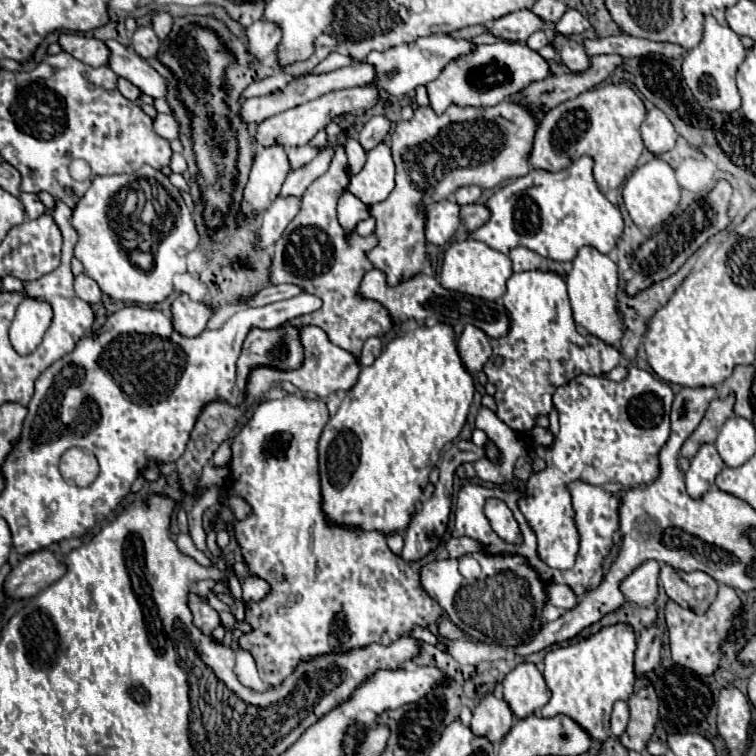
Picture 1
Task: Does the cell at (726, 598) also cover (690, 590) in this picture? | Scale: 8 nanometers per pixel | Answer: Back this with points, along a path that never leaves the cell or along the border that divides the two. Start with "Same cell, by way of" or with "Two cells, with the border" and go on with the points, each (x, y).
Two cells, with the border (667, 600), (674, 601), (677, 605), (690, 609), (697, 615), (704, 615), (713, 604), (713, 601), (715, 601), (720, 584)

